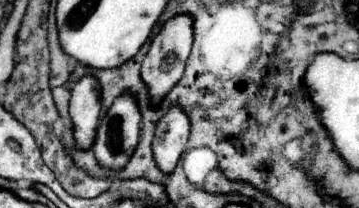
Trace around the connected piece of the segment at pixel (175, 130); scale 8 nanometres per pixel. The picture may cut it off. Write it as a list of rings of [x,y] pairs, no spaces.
[[[170,107],[170,111],[160,119],[156,135],[152,141],[154,161],[164,173],[172,173],[186,151],[190,121],[180,107]]]

